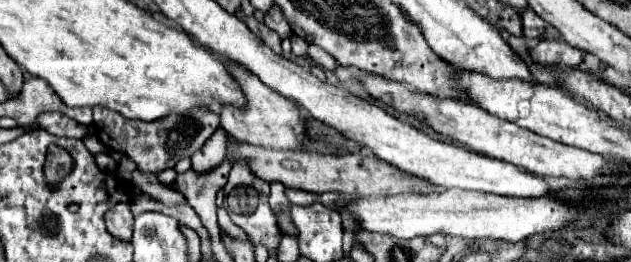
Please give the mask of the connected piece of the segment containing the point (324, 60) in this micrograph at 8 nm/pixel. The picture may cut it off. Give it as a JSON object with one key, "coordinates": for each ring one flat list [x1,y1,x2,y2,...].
{"coordinates":[[310,45,308,47,308,57,312,59,312,63,316,63,318,67,322,67,322,69,326,69,326,71,336,71,336,61,324,51,324,49,318,49,316,45]]}

